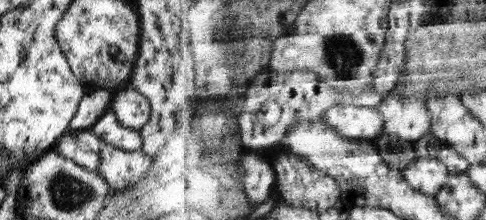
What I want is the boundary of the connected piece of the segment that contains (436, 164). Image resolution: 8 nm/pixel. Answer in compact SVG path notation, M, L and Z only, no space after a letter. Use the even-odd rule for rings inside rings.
M418 157L403 174L413 188L436 198L441 189L445 190L452 173L438 158Z

